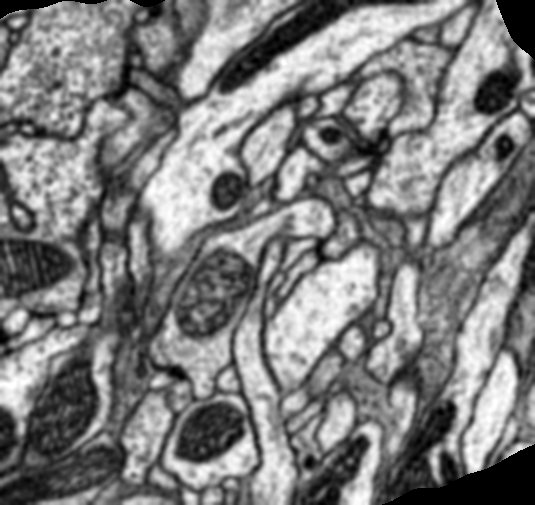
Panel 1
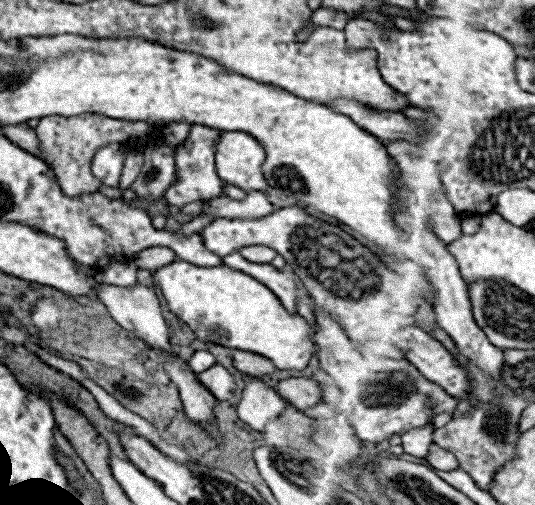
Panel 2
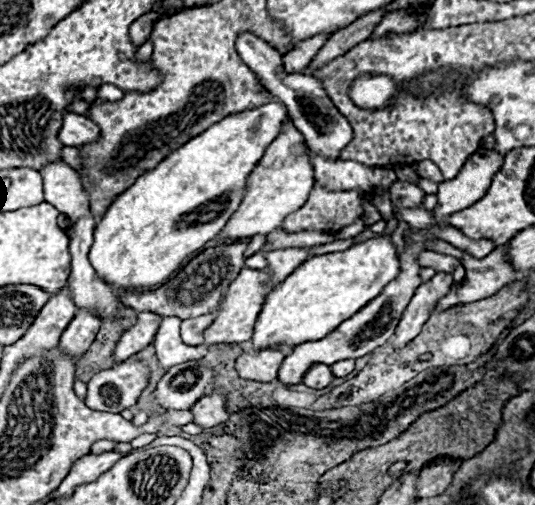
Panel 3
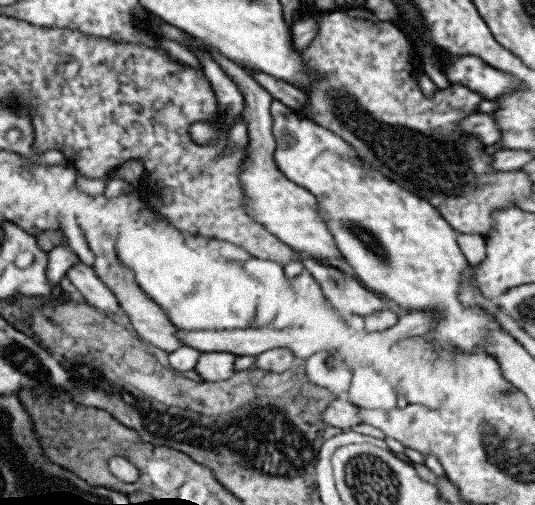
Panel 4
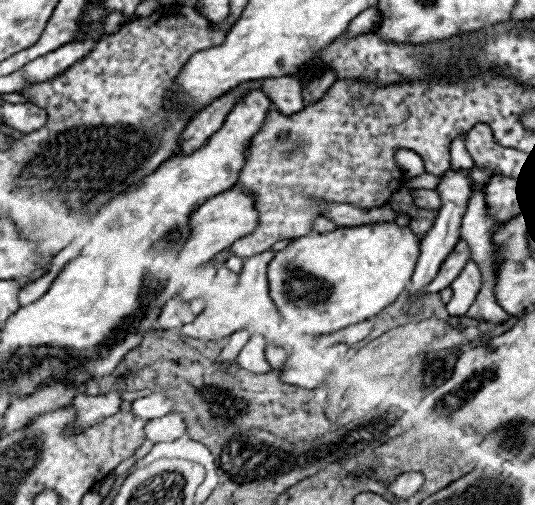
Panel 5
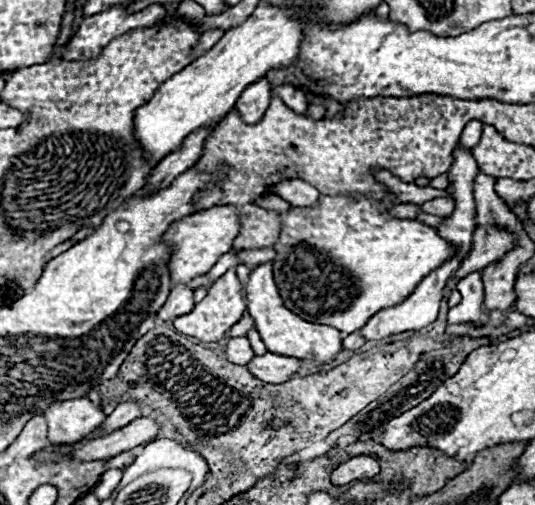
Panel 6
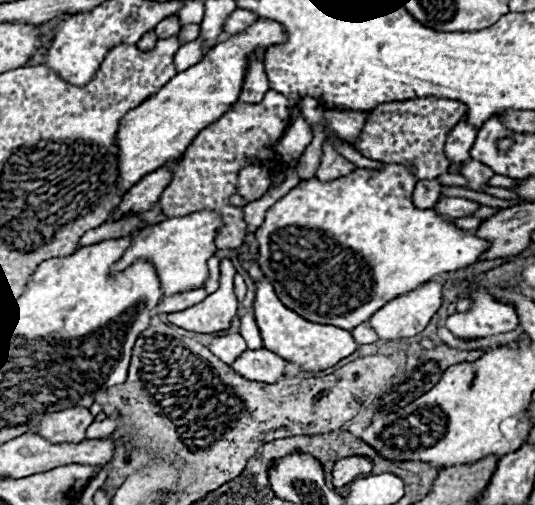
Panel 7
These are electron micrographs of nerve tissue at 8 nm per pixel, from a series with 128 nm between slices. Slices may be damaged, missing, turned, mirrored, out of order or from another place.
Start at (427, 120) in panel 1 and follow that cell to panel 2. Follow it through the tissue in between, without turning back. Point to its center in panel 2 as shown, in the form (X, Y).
(66, 144)

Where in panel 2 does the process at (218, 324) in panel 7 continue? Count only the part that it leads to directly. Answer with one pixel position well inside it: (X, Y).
(283, 287)

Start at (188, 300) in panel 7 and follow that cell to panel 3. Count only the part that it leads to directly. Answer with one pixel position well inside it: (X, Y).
(144, 333)

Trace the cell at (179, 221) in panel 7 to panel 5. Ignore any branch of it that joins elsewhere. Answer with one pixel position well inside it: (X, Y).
(222, 220)

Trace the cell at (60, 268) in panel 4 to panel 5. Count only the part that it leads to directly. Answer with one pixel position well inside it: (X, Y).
(470, 283)

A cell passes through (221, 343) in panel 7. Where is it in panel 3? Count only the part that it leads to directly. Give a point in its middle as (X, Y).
(263, 367)

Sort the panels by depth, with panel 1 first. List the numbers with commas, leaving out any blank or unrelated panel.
1, 2, 3, 4, 5, 6, 7

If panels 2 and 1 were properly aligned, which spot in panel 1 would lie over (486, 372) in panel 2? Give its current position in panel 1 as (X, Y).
(119, 451)

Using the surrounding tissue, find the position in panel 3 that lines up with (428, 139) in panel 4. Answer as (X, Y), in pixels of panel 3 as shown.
(114, 136)

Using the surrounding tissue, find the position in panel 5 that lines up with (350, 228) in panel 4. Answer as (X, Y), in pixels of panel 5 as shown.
(185, 222)

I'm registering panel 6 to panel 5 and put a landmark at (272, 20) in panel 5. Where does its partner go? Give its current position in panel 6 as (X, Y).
(278, 23)

